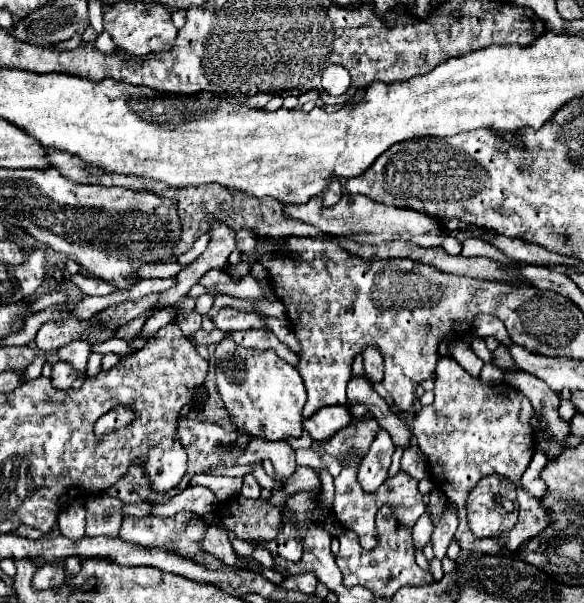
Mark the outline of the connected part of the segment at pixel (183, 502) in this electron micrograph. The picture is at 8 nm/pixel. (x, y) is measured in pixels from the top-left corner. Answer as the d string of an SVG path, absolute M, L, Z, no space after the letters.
M187 487L169 501L153 503L151 515L171 517L177 511L193 511L197 515L205 515L207 511L215 511L215 507L217 507L217 497L209 487Z

